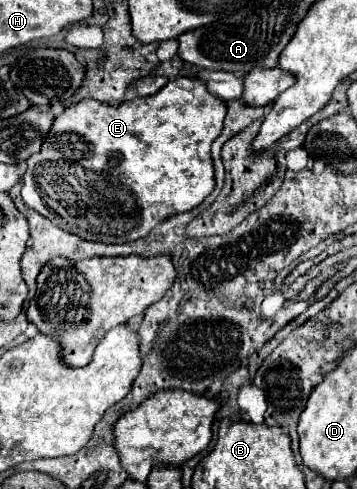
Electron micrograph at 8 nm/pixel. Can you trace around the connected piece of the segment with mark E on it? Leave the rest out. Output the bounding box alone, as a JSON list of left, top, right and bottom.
[22,77,226,243]

